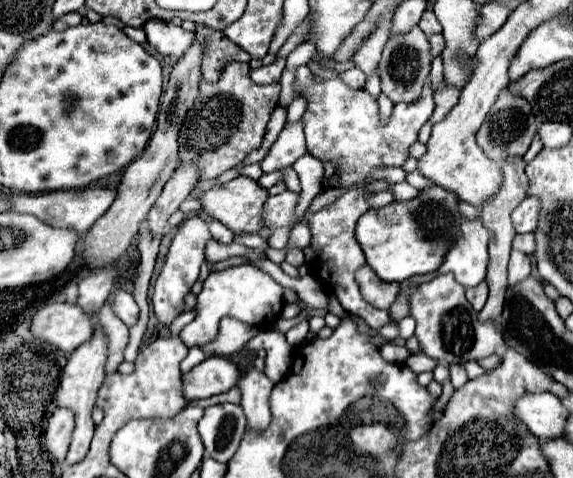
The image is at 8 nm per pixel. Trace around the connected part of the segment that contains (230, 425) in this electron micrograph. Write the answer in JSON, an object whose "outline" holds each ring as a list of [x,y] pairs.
{"outline":[[[218,404],[204,410],[198,434],[206,454],[216,462],[230,462],[246,430],[246,416],[240,404]]]}

